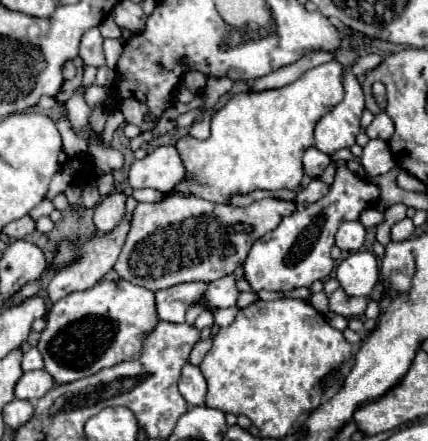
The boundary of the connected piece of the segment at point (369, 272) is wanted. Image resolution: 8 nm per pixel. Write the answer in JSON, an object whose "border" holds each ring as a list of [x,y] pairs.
{"border":[[[354,252],[340,262],[336,280],[348,296],[368,296],[378,282],[378,264],[370,252]]]}

